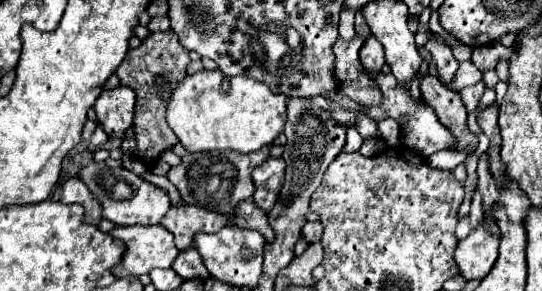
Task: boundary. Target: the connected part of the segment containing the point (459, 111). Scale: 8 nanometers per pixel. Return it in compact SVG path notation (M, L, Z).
M428 73L420 79L420 93L424 101L436 111L438 121L458 137L456 149L468 147L468 153L472 153L476 149L478 139L468 131L468 125L466 125L468 113L460 95L444 87L434 75L428 75Z

